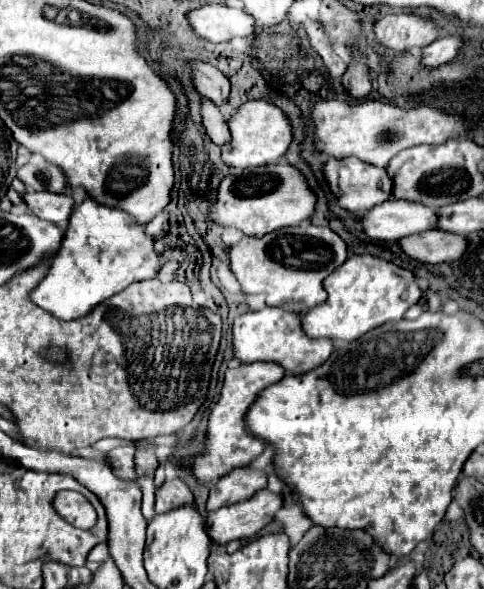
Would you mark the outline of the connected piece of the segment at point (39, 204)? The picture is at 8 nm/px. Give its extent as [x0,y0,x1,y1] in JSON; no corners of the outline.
[22,191,72,223]

